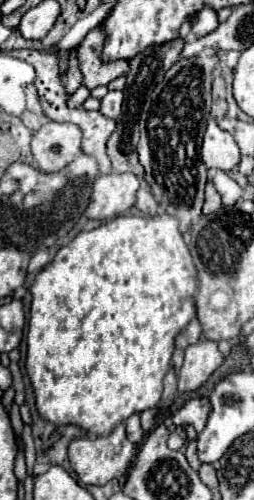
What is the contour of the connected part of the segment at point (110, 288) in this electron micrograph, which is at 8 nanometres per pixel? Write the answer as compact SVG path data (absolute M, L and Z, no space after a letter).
M163 213L163 215L119 215L111 221L101 223L97 229L81 231L77 237L61 247L55 255L55 259L37 273L35 283L31 287L31 317L29 317L29 333L27 333L27 373L31 379L31 385L35 389L37 399L37 411L47 421L53 421L55 425L67 425L73 423L89 433L95 435L109 435L113 427L133 413L141 413L145 409L151 409L159 403L163 393L163 377L167 375L171 367L171 355L175 351L175 339L185 331L191 319L195 319L195 291L197 291L197 269L193 265L191 251L179 231L179 223L175 217Z

